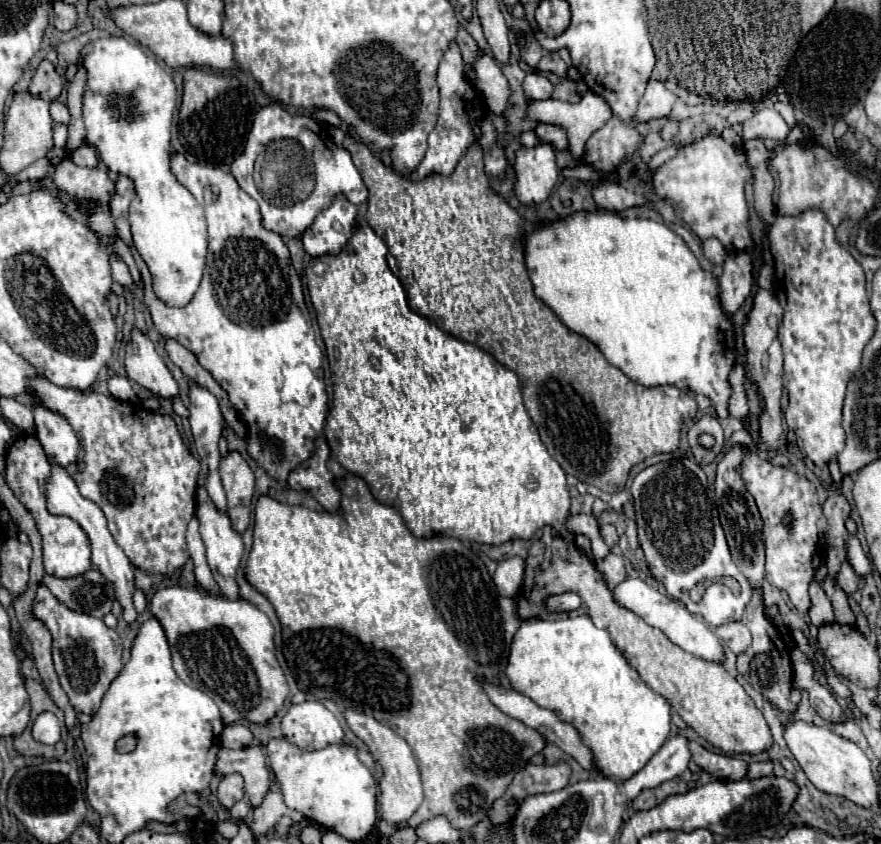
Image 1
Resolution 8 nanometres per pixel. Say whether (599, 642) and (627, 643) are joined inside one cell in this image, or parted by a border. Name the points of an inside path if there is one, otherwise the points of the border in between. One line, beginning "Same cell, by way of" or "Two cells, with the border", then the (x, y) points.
Two cells, with the border (590, 617), (596, 624), (596, 627), (604, 628), (608, 631), (614, 645), (622, 651), (622, 655), (628, 660), (630, 667), (636, 670)

